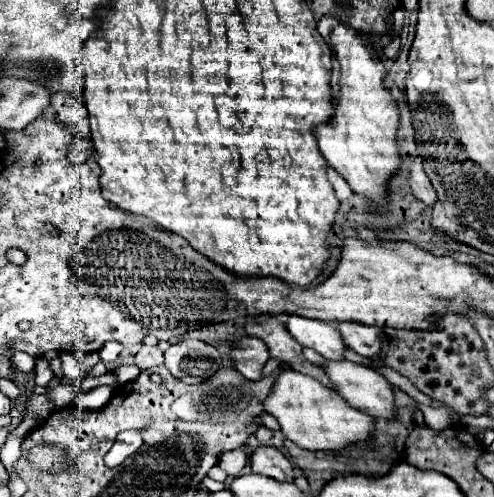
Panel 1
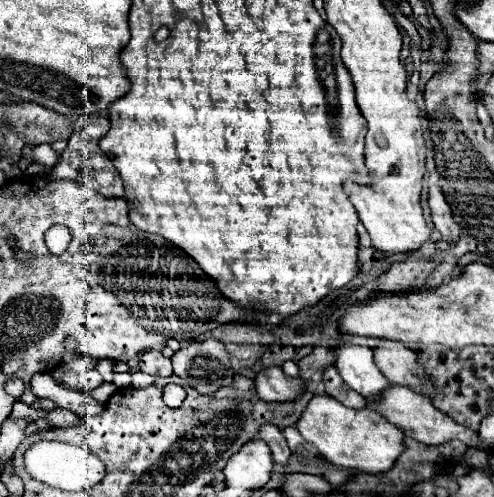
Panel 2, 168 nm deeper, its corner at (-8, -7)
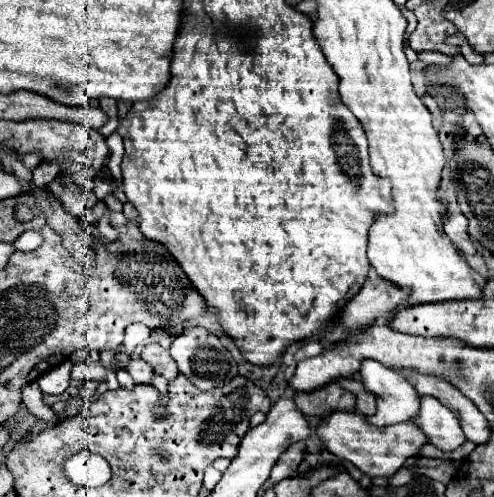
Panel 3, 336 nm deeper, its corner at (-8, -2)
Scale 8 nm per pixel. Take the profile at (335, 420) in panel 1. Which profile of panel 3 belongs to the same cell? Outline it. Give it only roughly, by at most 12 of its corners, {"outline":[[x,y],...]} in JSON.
{"outline":[[342,411],[316,435],[370,477],[392,477],[428,437]]}

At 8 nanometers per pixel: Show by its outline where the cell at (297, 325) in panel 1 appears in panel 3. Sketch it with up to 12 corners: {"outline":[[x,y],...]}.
{"outline":[[362,361],[360,379],[378,399],[368,423],[412,421],[420,393],[378,361]]}

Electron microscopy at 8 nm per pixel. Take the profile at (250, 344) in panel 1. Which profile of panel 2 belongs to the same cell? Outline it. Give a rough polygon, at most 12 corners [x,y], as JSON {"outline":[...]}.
{"outline":[[280,366],[256,374],[256,392],[262,400],[288,402],[304,388]]}

